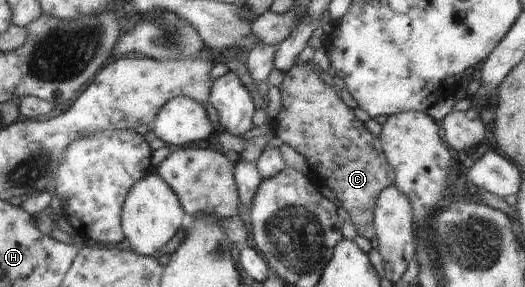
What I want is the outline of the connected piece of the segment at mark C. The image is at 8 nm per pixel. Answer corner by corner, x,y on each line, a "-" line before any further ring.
312,62
295,65
284,73
284,80
280,84
282,94
282,109
276,116
276,120
270,120
271,128
275,136
281,138
285,144
292,146
296,152
302,154
311,171
326,179
326,185
336,198
343,204
343,208
350,213
348,222
352,222
356,234
374,240
374,208
382,190
394,185
395,172
392,170
383,152
381,139
369,132
364,123
356,118
354,110
350,109
337,96
335,90
325,84
317,71
319,68

